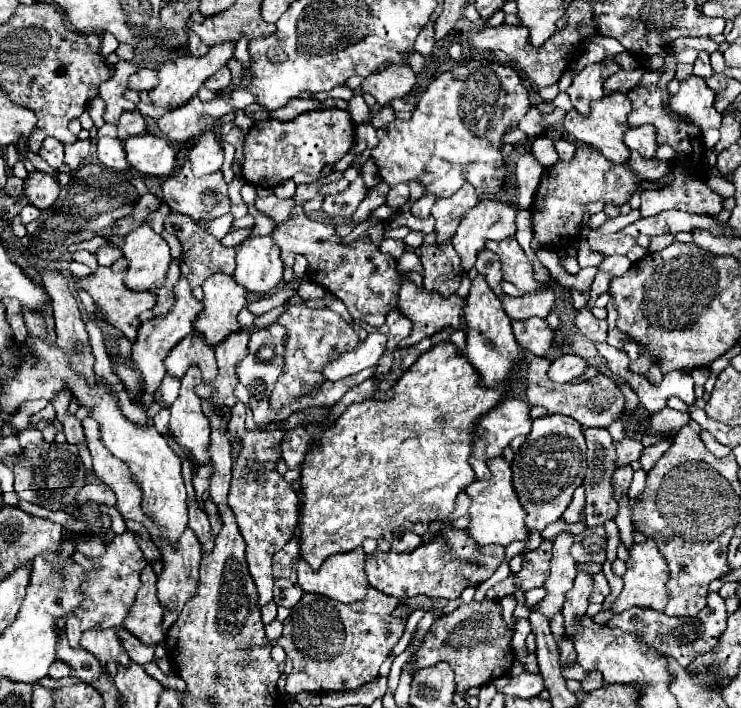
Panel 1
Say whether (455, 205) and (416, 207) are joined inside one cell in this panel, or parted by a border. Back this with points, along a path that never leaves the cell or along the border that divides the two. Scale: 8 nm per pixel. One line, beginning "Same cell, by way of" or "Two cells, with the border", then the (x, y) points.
Two cells, with the border (431, 217), (432, 206), (434, 206), (434, 204), (436, 203), (437, 197)

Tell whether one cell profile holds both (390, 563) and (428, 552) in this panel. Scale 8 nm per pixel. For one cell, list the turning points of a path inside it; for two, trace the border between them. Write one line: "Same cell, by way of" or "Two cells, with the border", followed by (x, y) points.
Same cell, by way of (411, 565)

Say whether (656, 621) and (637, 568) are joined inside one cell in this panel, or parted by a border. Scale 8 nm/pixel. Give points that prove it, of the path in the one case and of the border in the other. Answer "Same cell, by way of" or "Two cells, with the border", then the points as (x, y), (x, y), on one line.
Two cells, with the border (615, 615), (635, 607), (649, 608), (658, 612), (664, 611)

